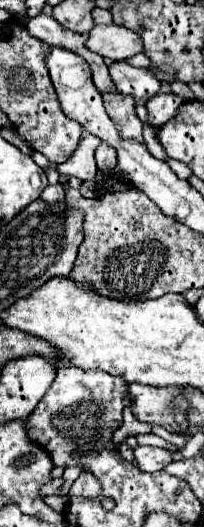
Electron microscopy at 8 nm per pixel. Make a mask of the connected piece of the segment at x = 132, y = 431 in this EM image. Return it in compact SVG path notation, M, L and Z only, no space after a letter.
M125 407L125 413L123 413L123 425L115 431L113 435L113 443L115 445L121 445L129 435L137 437L137 435L149 435L151 433L151 427L147 423L141 423L137 421L133 415L131 415L131 409Z

